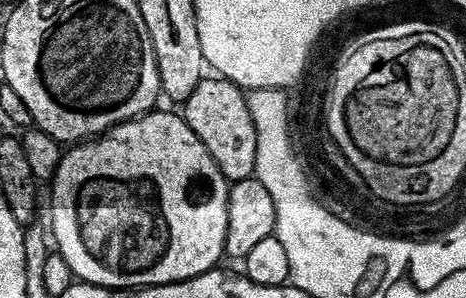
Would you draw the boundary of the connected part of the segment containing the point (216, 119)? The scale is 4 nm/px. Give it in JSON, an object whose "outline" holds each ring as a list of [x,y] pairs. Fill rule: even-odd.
{"outline":[[[201,78],[198,88],[194,88],[182,104],[182,117],[194,136],[206,144],[206,152],[210,152],[214,164],[218,164],[229,183],[253,177],[256,169],[256,133],[248,100],[241,87],[235,86],[229,78]]]}

